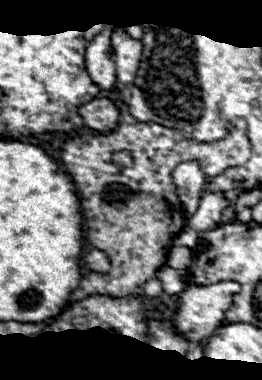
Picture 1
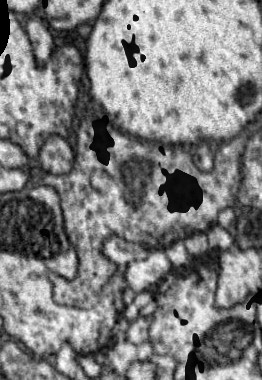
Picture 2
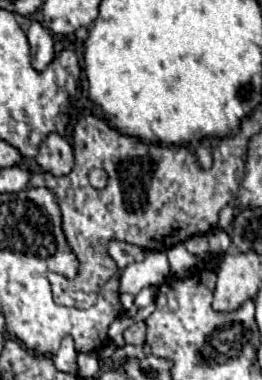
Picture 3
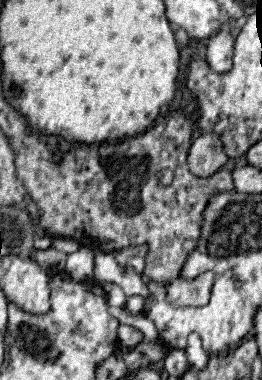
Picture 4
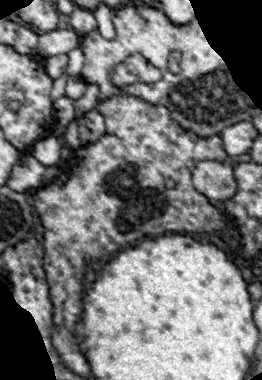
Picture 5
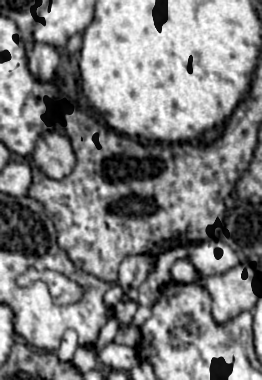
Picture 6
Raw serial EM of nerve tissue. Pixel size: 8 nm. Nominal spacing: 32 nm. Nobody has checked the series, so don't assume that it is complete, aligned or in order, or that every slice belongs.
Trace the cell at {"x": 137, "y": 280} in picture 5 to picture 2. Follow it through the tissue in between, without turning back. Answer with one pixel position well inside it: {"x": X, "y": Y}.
{"x": 180, "y": 56}

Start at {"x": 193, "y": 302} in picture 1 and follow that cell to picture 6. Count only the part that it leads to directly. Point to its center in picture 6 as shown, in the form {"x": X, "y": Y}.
{"x": 240, "y": 289}

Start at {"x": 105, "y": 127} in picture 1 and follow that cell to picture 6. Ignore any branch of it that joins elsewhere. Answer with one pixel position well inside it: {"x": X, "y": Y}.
{"x": 53, "y": 154}

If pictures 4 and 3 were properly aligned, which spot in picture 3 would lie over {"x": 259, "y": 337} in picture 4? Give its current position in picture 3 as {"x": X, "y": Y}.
{"x": 2, "y": 337}

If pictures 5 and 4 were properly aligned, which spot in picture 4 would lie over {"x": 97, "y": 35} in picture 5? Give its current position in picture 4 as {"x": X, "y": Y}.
{"x": 181, "y": 340}

